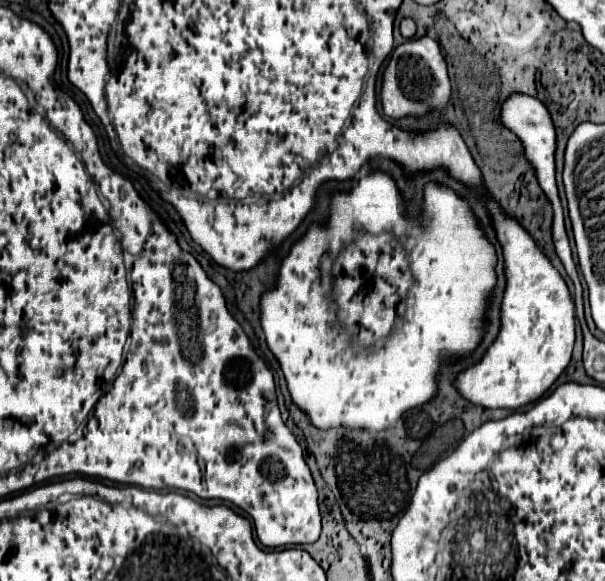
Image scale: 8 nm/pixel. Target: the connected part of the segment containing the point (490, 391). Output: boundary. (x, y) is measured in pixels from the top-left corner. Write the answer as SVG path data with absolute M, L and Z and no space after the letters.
M495 203L489 207L495 217L495 229L499 243L503 247L505 257L505 275L507 275L507 287L503 295L503 307L501 307L501 331L495 339L495 343L487 349L485 357L477 367L465 369L459 379L455 381L459 393L469 399L471 403L483 405L483 407L507 407L517 409L521 405L527 405L535 399L539 399L553 381L563 373L563 369L571 361L571 351L575 343L575 305L569 295L569 289L561 275L553 269L549 259L537 249L535 241L525 233L525 229L515 221L509 219L501 207Z

